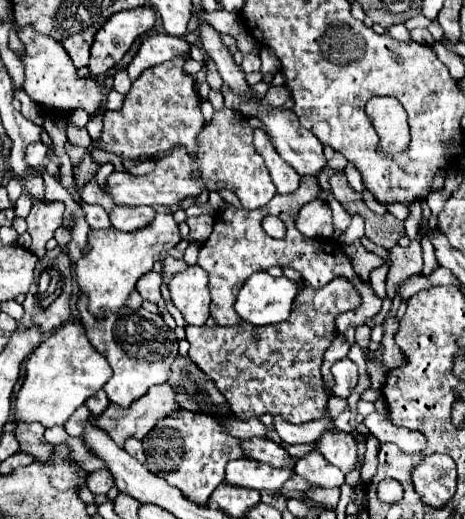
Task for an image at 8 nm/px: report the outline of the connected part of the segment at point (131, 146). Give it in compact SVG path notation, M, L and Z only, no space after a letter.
M176 57L144 71L142 77L132 83L122 109L104 111L102 137L96 145L118 155L122 161L136 159L140 155L156 157L176 143L182 143L188 153L194 153L198 149L198 133L204 127L204 119L200 113L200 97L196 93L194 77L184 71L186 61L188 57Z

